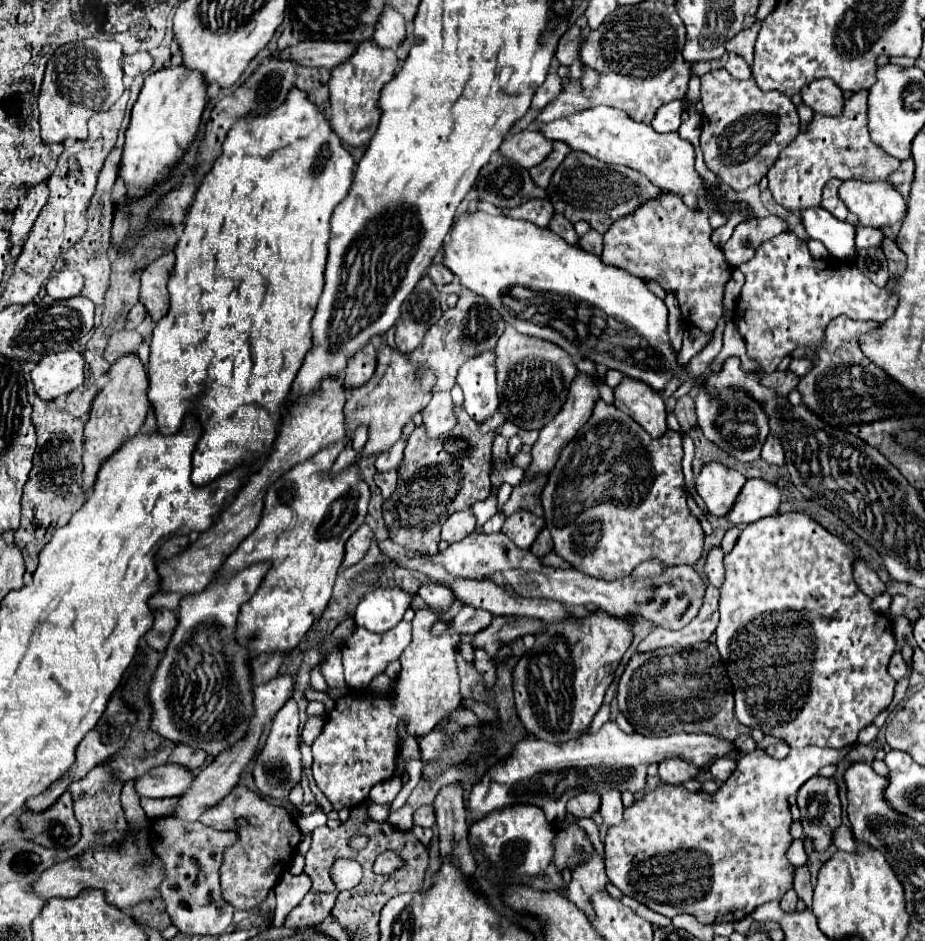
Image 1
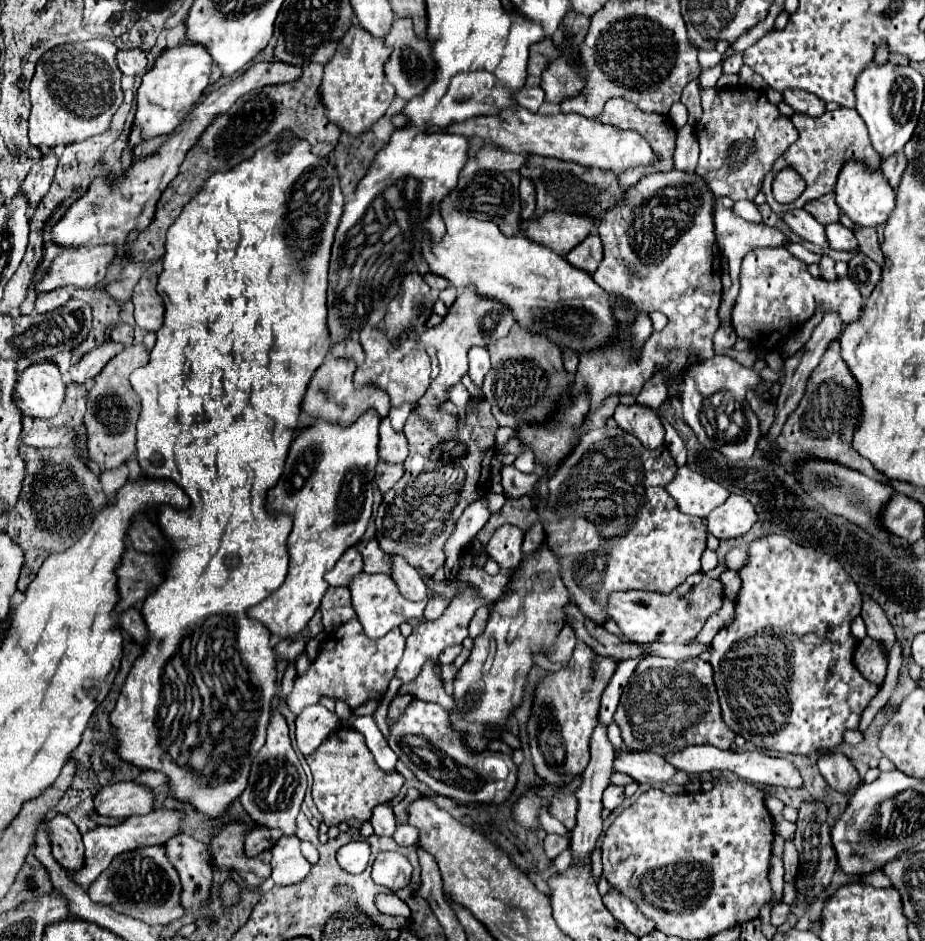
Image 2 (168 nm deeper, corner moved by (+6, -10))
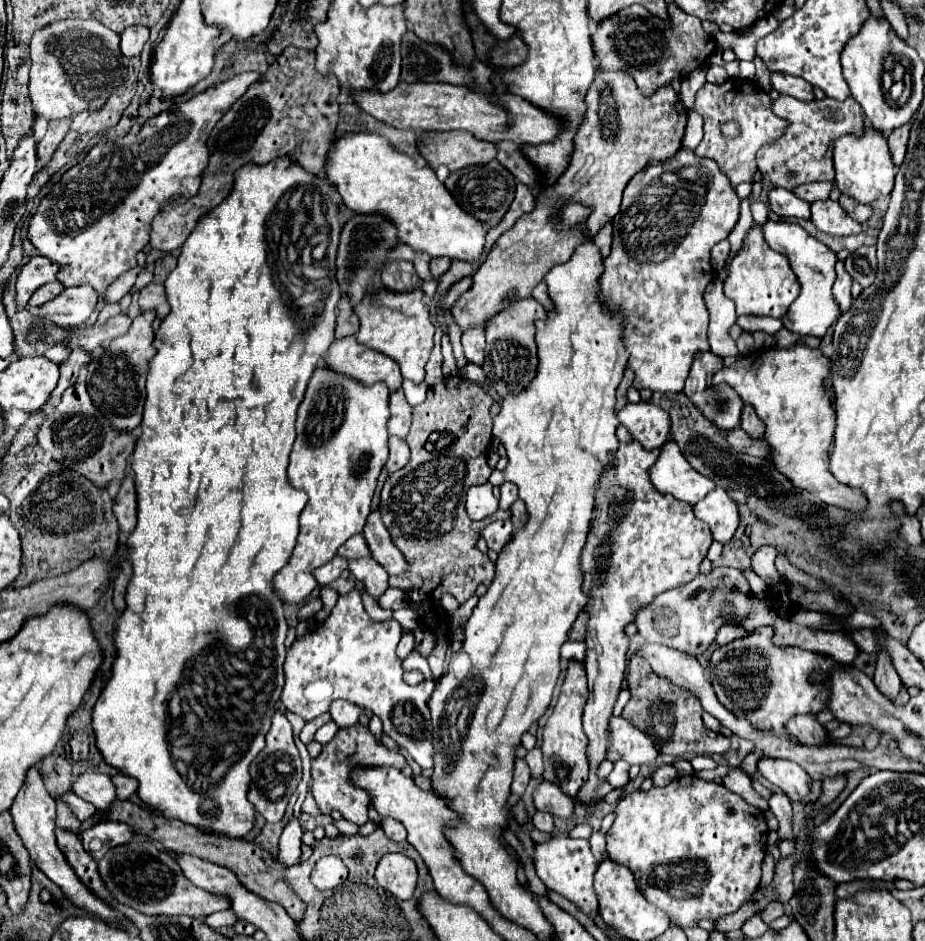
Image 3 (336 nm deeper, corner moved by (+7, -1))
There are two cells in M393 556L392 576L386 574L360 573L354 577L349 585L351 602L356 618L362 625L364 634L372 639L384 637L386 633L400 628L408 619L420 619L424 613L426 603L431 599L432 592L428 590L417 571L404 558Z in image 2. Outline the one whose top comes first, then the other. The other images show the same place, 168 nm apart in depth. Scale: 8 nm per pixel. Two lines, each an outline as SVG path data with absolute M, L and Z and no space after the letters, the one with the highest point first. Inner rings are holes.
M393 556L393 572L392 579L396 586L399 587L400 593L413 602L424 602L428 598L428 587L421 581L421 577L417 576L417 571L413 566L405 561L404 558Z
M360 573L354 577L349 585L351 602L356 613L356 618L362 625L364 634L372 639L384 637L386 633L395 628L400 628L408 619L420 619L424 613L426 603L431 599L432 592L428 591L428 598L424 602L408 601L394 583L392 577L386 574Z

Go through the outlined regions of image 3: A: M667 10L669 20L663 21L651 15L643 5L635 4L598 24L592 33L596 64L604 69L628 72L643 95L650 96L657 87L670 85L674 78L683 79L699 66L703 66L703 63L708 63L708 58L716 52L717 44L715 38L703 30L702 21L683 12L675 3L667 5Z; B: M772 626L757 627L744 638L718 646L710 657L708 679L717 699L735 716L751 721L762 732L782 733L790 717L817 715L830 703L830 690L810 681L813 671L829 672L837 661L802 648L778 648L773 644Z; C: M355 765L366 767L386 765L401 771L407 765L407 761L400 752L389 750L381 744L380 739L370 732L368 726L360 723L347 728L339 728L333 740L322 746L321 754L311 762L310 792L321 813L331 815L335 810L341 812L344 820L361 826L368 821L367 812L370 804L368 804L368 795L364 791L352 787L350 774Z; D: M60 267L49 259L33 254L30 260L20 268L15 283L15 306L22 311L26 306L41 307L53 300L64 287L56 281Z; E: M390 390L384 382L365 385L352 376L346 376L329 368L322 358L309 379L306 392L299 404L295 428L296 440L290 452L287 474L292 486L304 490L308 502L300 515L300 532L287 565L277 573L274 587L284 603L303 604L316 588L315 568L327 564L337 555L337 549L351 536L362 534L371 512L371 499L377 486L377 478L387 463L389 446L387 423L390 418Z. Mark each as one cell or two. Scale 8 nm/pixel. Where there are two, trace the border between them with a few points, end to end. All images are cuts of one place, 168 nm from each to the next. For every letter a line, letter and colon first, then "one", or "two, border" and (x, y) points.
A: one
B: one
C: one
D: two, border (55, 281), (42, 283), (28, 298), (28, 305)
E: one

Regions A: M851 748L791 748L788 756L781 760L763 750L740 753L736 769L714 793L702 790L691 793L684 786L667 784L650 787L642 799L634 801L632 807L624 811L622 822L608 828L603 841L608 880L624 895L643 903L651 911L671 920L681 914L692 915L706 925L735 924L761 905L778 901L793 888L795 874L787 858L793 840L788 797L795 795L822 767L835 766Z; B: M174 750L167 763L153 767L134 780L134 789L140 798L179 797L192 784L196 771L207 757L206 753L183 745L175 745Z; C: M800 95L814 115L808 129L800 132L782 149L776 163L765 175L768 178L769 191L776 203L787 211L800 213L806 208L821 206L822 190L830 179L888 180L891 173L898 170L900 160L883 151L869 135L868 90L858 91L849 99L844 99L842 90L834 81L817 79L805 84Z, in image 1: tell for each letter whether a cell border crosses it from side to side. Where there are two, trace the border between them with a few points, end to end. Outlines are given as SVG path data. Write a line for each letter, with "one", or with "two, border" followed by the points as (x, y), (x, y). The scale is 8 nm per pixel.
A: one
B: two, border (167, 763), (180, 764), (194, 773)
C: two, border (845, 99), (840, 114), (828, 115), (814, 112)

